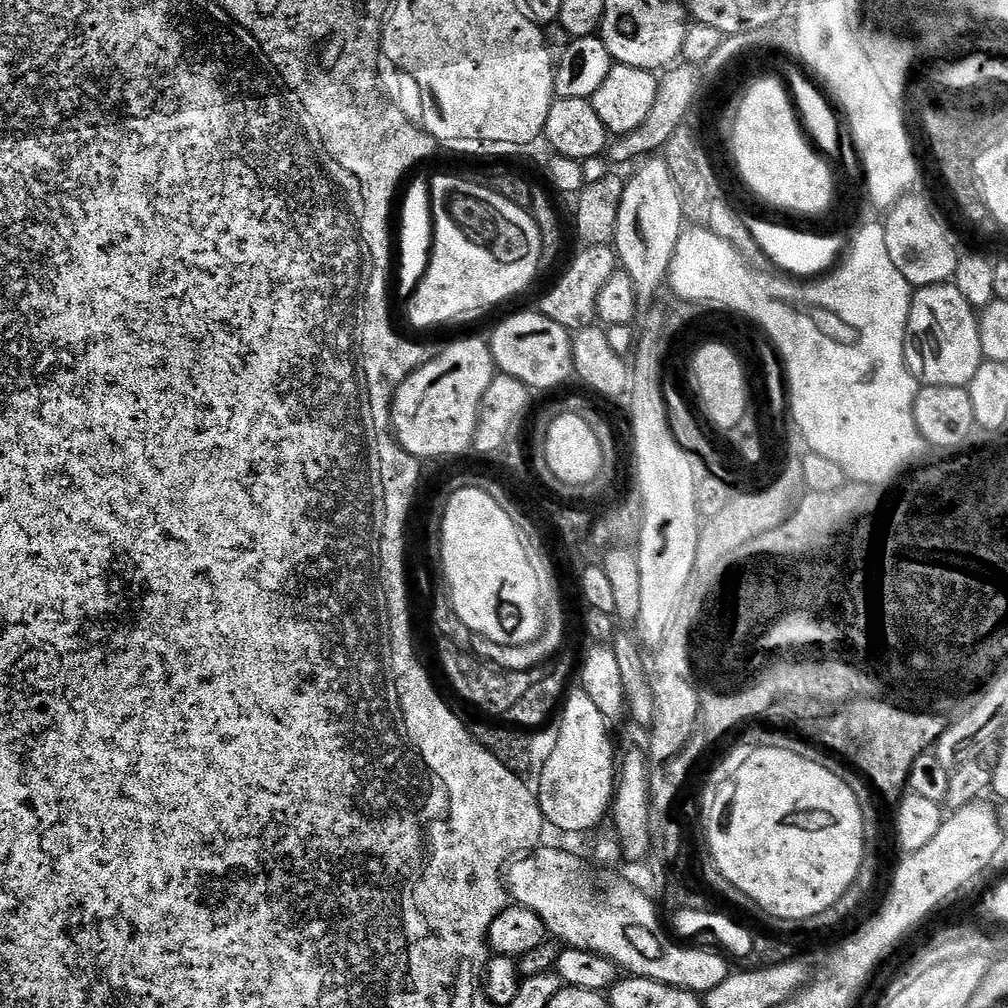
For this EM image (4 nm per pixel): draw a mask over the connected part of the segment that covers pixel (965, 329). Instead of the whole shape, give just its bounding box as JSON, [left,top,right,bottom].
[908,283,985,388]

